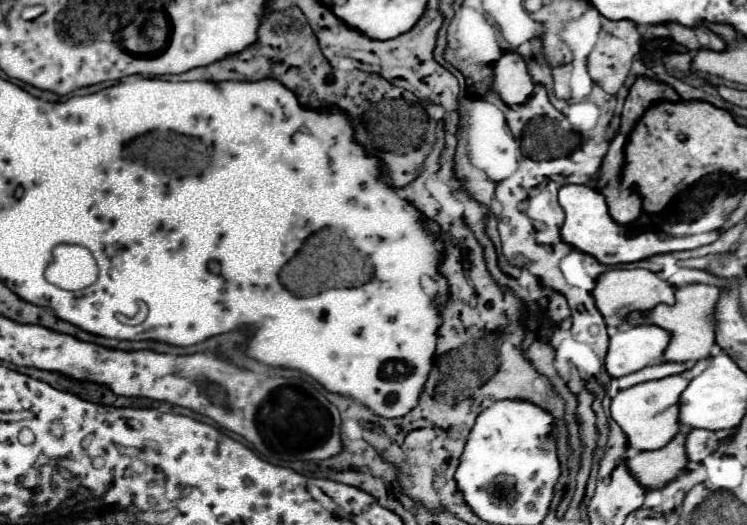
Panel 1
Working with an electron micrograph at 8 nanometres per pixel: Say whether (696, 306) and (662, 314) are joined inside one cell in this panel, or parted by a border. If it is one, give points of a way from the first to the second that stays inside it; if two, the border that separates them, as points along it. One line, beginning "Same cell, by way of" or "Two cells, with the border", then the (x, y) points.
Same cell, by way of (679, 318)

